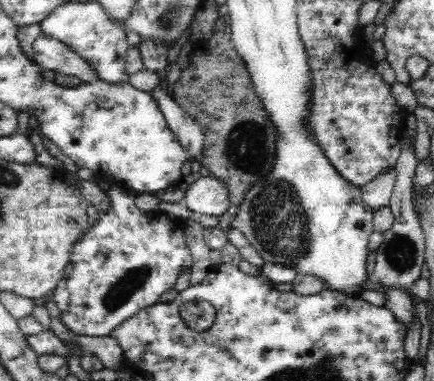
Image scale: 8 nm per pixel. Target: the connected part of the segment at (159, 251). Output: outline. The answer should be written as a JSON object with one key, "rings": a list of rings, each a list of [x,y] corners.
{"rings":[[[113,185],[105,193],[110,199],[111,208],[74,244],[64,275],[53,293],[53,301],[60,309],[64,325],[74,334],[88,337],[110,336],[115,327],[131,319],[138,311],[155,305],[160,295],[174,288],[176,279],[192,264],[183,219],[171,218],[158,211],[138,209],[134,203],[142,196],[129,187]]]}

